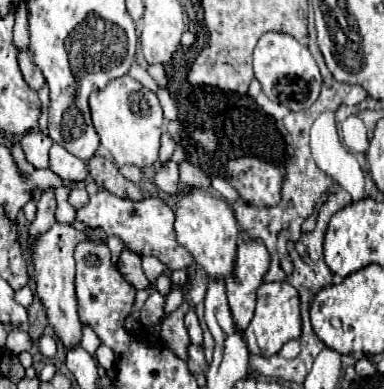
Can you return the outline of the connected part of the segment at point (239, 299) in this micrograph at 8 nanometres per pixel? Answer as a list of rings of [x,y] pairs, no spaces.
[[[261,240],[241,242],[231,276],[225,280],[229,310],[239,334],[245,332],[255,310],[255,290],[269,268],[269,254]]]

